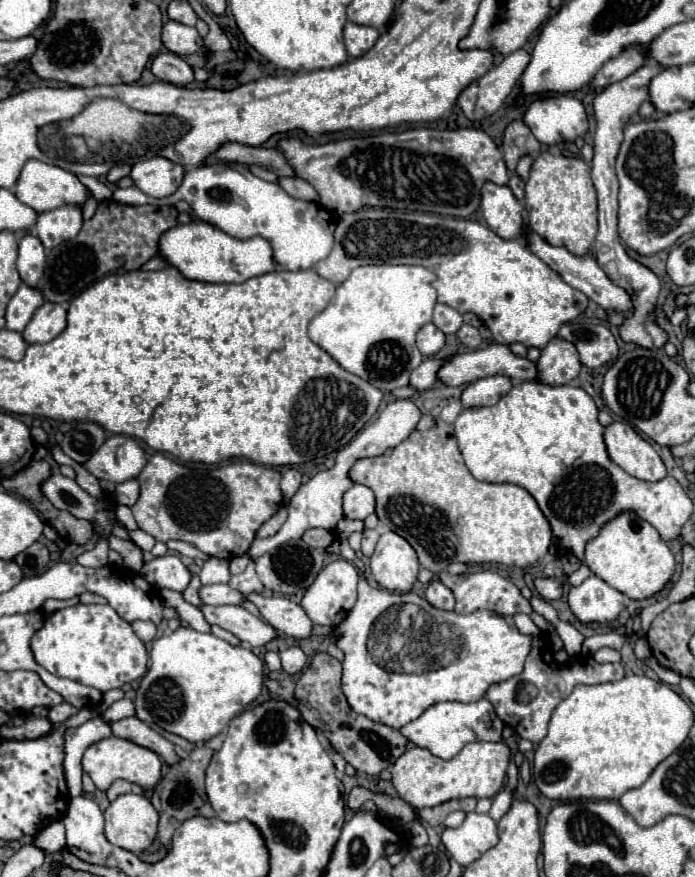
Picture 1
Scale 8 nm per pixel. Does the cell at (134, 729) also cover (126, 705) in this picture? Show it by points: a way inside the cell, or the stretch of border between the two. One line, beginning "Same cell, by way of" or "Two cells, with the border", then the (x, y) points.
Two cells, with the border (110, 723), (115, 723), (119, 720), (123, 720), (123, 718), (130, 718), (135, 715)

